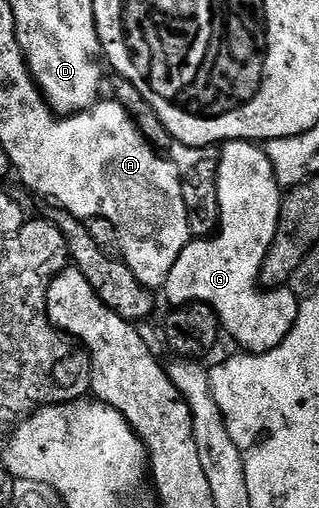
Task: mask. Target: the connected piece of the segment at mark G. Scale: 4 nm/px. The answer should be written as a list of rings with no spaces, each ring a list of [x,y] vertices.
[[[242,141],[226,142],[220,150],[221,162],[216,163],[220,223],[212,236],[190,240],[183,252],[179,252],[179,260],[175,260],[175,268],[171,268],[171,276],[167,276],[165,281],[163,295],[173,308],[190,304],[212,308],[221,321],[222,331],[230,334],[241,345],[238,347],[242,351],[251,354],[271,352],[271,348],[279,348],[279,344],[283,344],[291,332],[299,305],[299,299],[288,288],[267,290],[259,285],[261,265],[275,240],[283,190],[277,184],[271,160],[260,145]]]

